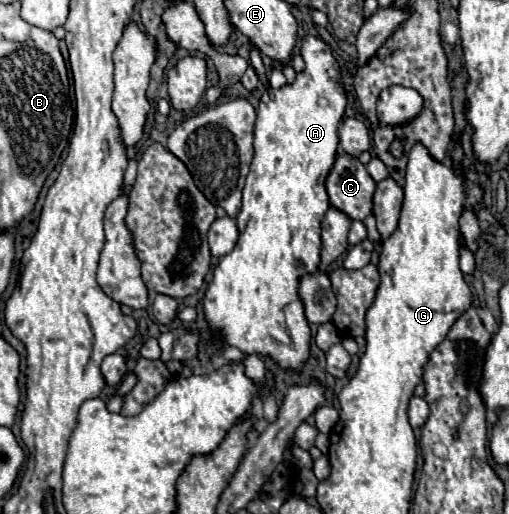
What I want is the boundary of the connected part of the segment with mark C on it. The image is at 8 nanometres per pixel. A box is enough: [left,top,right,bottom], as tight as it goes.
[326,150,376,220]

